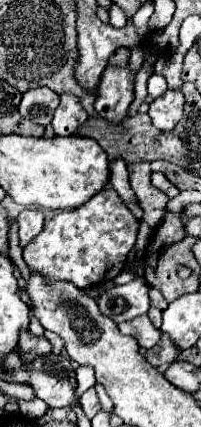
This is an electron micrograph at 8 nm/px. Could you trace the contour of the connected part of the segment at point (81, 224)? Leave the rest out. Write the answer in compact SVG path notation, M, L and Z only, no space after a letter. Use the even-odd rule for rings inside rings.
M104 189L94 195L84 207L54 215L26 247L24 261L32 271L46 275L50 281L66 279L86 289L114 281L126 267L126 257L132 251L138 235L136 217L124 205L114 189Z

